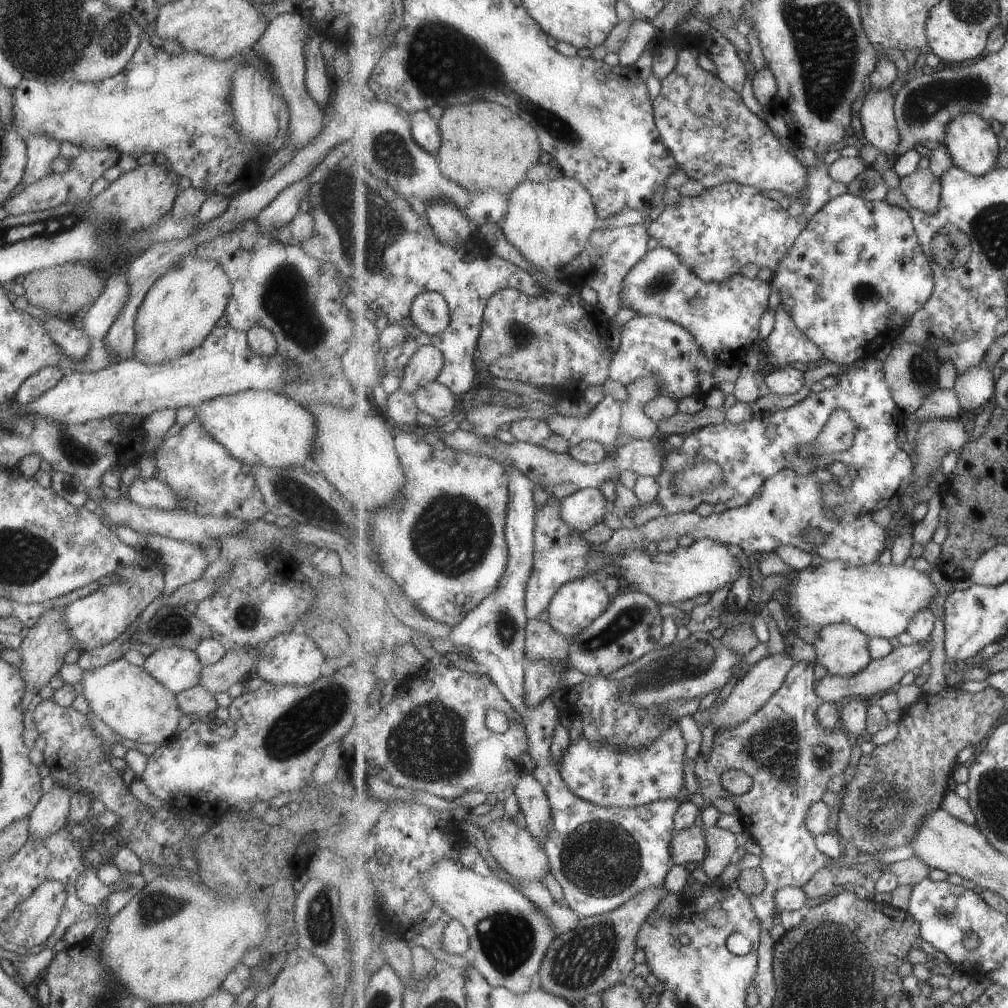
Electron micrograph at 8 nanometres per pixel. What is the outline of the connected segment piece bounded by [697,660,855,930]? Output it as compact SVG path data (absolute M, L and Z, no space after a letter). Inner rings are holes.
M802 660L796 663L796 668L788 674L788 680L784 683L783 688L772 697L772 700L762 710L758 710L752 718L748 718L746 722L742 722L734 730L718 731L712 752L701 754L697 760L697 774L701 782L701 793L707 804L716 805L724 799L729 799L736 808L748 806L743 812L744 817L752 820L750 822L752 824L750 826L752 838L762 846L762 866L768 880L768 888L762 894L754 895L752 902L756 904L756 910L759 912L763 926L766 926L768 930L772 930L774 926L780 923L780 904L776 900L776 894L779 893L780 889L806 884L823 868L831 868L835 872L844 868L842 858L831 858L820 850L818 836L810 830L807 818L812 806L822 801L828 804L830 808L840 810L841 796L832 793L828 789L828 784L835 776L844 774L844 771L850 766L855 745L848 740L848 734L842 726L830 730L830 728L824 728L820 724L819 708L826 701L818 696L816 684L816 662L809 663ZM822 746L830 746L830 750L832 750L830 754L832 754L834 760L832 760L830 766L818 764L816 750L822 748ZM730 768L744 770L753 778L753 786L745 795L735 796L722 786L722 774Z

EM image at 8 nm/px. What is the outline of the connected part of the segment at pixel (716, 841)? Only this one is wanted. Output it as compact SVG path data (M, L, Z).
M714 825L707 828L708 858L700 867L711 878L715 879L724 874L730 863L738 858L738 836L733 830Z

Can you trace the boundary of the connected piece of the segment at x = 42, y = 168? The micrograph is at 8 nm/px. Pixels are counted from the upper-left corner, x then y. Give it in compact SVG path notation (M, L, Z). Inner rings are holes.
M30 134L25 141L28 160L21 182L28 186L52 172L52 163L60 156L61 148L60 143L48 134Z

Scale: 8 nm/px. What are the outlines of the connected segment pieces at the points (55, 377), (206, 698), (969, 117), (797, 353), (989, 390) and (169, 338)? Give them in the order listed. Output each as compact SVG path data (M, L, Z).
M56 366L40 368L22 382L22 386L16 391L14 400L20 402L20 404L34 402L47 390L56 386L62 378L64 378L64 372L62 372L61 368L56 368Z
M196 685L175 695L178 708L183 714L194 718L208 718L211 720L212 713L219 707L214 695L209 693L204 686Z
M960 114L950 126L948 126L947 149L952 154L956 166L975 174L986 176L998 169L998 160L1002 154L1003 146L996 130L992 128L991 122L980 114Z
M781 304L776 311L775 328L767 338L766 352L769 370L790 366L795 362L813 364L825 361L824 351L794 320Z
M985 360L980 366L974 366L968 372L959 374L956 392L966 413L972 413L988 403L996 395L997 382L994 372L988 368Z
M195 253L184 256L184 260L178 266L172 266L144 297L134 326L136 338L133 357L139 358L144 364L164 364L164 362L178 360L180 356L196 350L198 346L202 346L204 339L212 332L216 322L224 314L231 292L232 284L218 262L202 260Z

